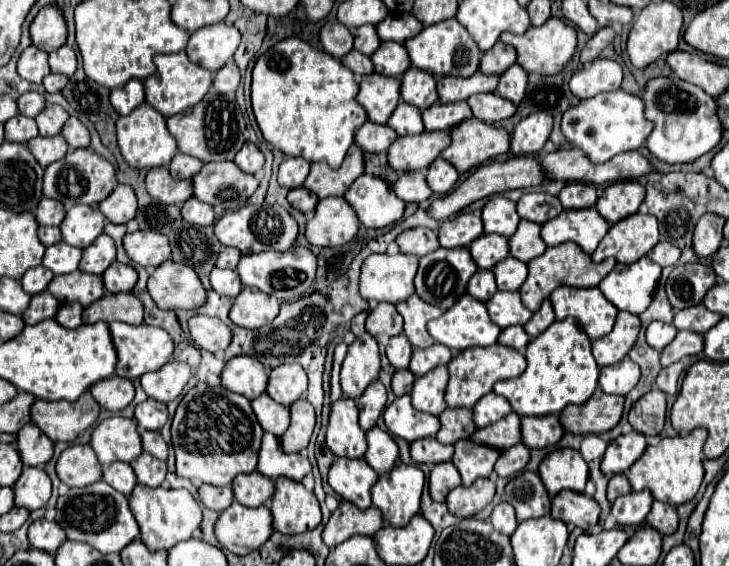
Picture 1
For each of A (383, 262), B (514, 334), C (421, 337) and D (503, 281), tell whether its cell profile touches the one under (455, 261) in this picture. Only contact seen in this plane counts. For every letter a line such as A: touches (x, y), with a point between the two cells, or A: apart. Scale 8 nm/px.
A: touches (414, 276)
B: apart
C: touches (429, 302)
D: apart

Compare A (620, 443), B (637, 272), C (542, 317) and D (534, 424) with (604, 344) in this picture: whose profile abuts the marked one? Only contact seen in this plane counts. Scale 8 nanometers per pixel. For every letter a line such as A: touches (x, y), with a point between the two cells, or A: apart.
A: apart
B: touches (629, 312)
C: apart
D: apart

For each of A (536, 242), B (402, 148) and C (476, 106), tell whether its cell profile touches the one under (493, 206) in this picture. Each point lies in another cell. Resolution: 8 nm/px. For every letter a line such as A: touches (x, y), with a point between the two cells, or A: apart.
A: touches (515, 230)
B: apart
C: apart

